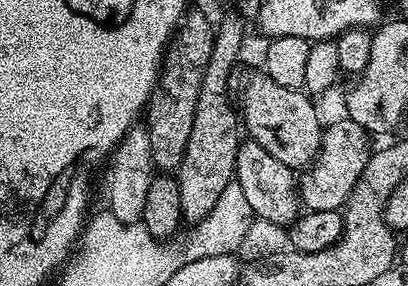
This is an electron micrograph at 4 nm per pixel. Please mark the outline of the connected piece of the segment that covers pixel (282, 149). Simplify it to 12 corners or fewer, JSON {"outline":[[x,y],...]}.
{"outline":[[259,75],[238,109],[278,163],[308,168],[322,124],[313,98]]}

